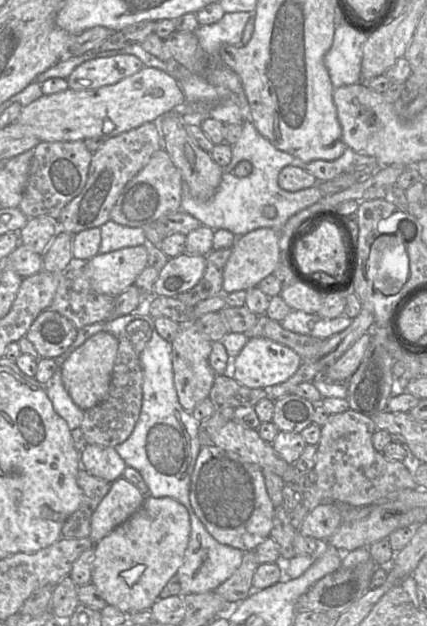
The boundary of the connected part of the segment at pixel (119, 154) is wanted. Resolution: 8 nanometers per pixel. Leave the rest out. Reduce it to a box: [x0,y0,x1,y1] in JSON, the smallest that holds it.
[57,121,164,234]

